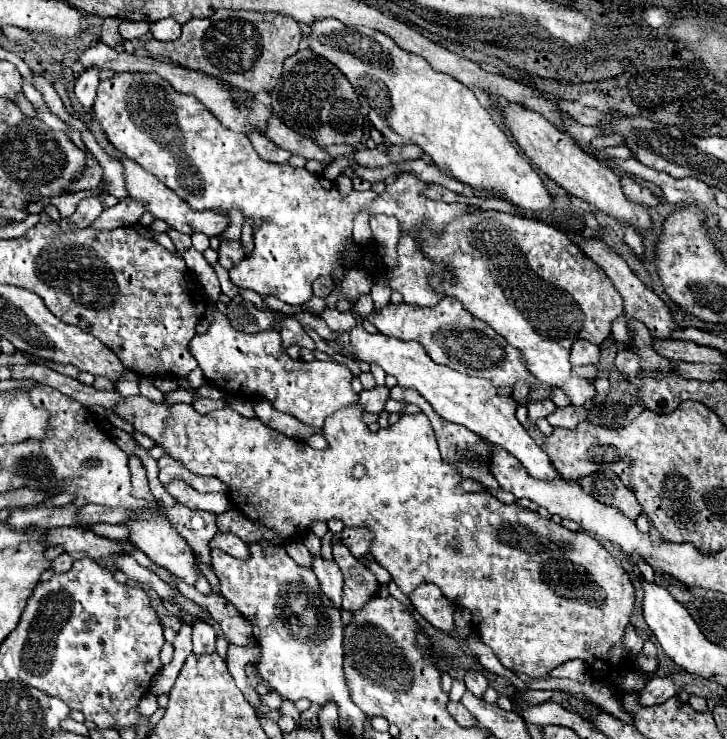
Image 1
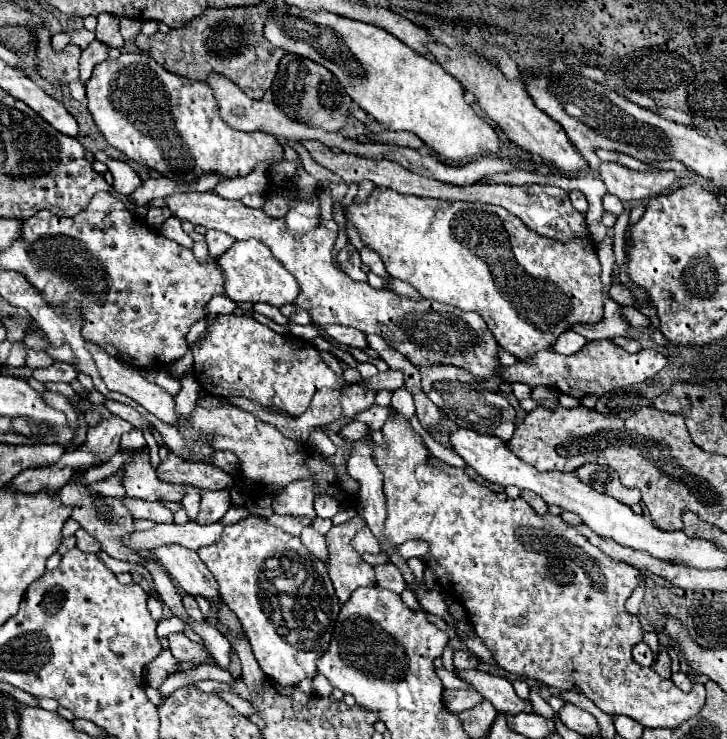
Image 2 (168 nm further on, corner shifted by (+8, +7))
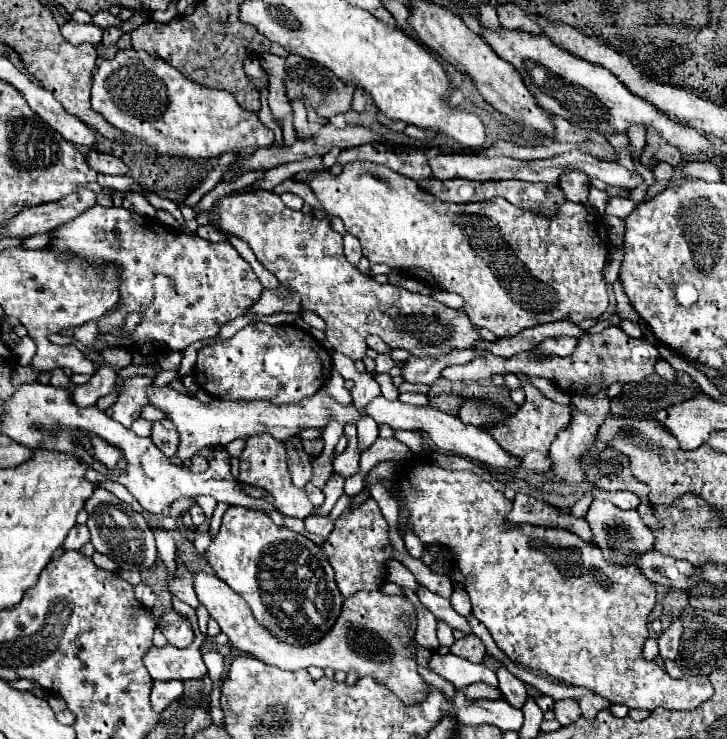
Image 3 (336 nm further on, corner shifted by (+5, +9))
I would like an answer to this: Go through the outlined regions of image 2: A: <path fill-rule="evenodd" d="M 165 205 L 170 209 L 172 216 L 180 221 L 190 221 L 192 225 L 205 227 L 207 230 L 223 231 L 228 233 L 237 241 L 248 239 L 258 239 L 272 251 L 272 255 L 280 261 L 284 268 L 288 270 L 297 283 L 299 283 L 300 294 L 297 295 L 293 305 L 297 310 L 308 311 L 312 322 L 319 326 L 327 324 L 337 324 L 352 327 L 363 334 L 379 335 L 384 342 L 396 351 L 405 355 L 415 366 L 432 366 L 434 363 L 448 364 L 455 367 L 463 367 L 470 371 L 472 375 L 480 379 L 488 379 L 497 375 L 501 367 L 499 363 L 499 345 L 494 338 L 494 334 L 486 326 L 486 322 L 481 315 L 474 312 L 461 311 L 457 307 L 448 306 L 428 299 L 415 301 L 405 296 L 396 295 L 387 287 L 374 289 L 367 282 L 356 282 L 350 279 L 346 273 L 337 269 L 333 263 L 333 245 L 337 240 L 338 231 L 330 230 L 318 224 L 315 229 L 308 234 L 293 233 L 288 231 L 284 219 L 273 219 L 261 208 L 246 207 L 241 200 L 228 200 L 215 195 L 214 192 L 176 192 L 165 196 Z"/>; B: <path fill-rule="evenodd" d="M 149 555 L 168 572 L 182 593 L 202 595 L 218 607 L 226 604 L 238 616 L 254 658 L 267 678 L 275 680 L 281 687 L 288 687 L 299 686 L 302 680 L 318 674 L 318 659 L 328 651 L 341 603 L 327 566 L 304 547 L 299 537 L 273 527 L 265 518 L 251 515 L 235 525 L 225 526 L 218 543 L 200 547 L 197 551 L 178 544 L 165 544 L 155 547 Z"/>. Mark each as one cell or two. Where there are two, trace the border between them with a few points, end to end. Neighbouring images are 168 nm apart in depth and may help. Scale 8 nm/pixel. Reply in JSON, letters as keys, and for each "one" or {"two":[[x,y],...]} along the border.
{"A":"one","B":{"two":[[197,551],[200,560],[214,577],[219,598],[223,603]]}}

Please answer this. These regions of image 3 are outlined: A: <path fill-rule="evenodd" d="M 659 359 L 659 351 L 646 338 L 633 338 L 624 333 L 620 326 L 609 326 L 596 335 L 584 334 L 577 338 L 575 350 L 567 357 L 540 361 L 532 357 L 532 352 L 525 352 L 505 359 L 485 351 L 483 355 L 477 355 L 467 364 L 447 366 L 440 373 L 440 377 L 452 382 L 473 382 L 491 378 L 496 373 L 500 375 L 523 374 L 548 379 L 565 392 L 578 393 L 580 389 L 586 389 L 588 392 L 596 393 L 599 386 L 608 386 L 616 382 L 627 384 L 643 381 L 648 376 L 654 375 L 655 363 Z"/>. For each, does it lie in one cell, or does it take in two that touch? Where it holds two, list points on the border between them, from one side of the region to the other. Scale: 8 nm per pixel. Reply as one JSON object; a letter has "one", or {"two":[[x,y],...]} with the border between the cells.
{"A":"one"}

